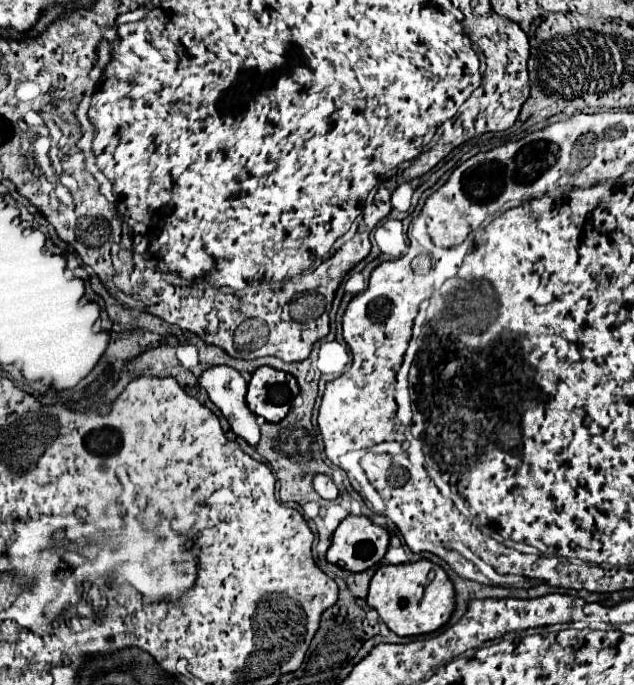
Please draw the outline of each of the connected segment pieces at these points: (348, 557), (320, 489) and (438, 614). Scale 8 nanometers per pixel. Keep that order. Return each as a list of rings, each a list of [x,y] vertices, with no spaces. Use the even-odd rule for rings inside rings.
[[[347,516],[333,532],[327,560],[349,572],[363,572],[379,564],[387,552],[389,534],[367,516]]]
[[[319,474],[319,476],[315,476],[313,486],[315,486],[317,494],[319,494],[321,498],[325,498],[325,500],[335,500],[337,494],[339,494],[339,490],[337,490],[337,486],[333,484],[333,480],[329,478],[329,474]]]
[[[423,558],[417,562],[405,562],[397,566],[393,564],[379,566],[369,584],[367,604],[379,612],[381,620],[395,634],[417,636],[417,634],[429,634],[449,620],[455,604],[455,592],[445,570],[439,564],[433,564],[431,560]],[[431,570],[435,570],[435,578],[427,580],[427,574]]]

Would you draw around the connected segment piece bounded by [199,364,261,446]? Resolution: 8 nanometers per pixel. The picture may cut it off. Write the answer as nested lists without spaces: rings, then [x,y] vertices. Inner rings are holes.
[[[211,366],[199,376],[199,384],[207,390],[211,402],[227,418],[231,430],[251,446],[259,442],[259,424],[255,414],[247,408],[245,378],[231,366]]]

